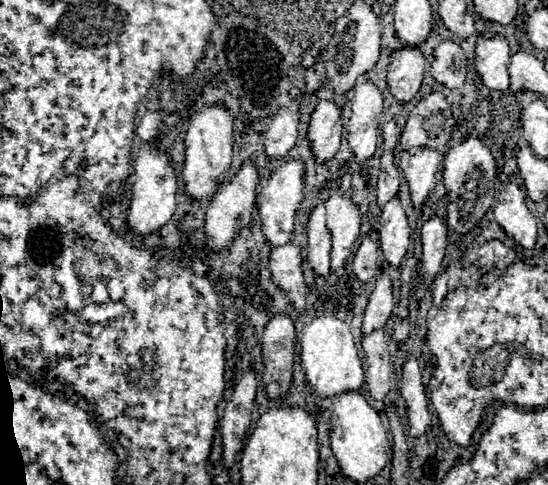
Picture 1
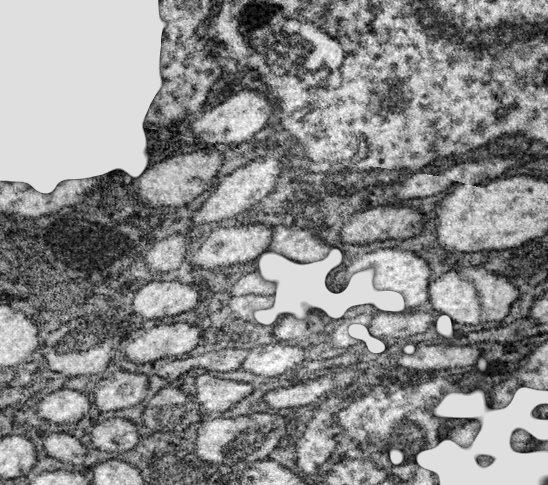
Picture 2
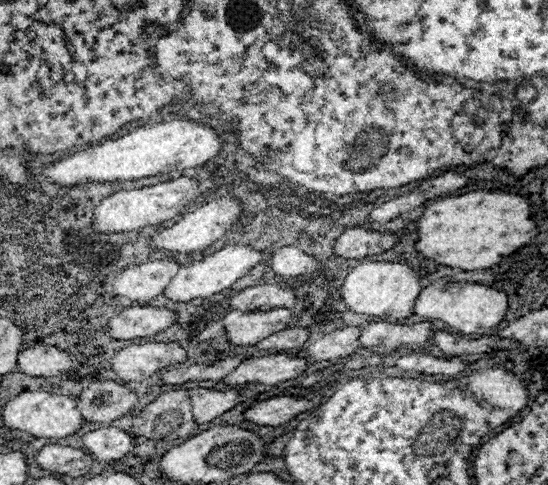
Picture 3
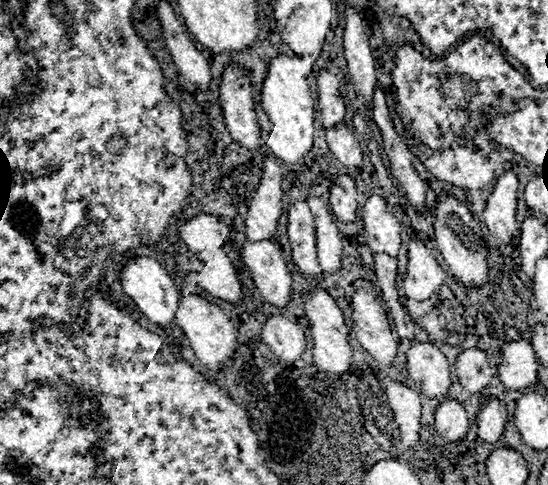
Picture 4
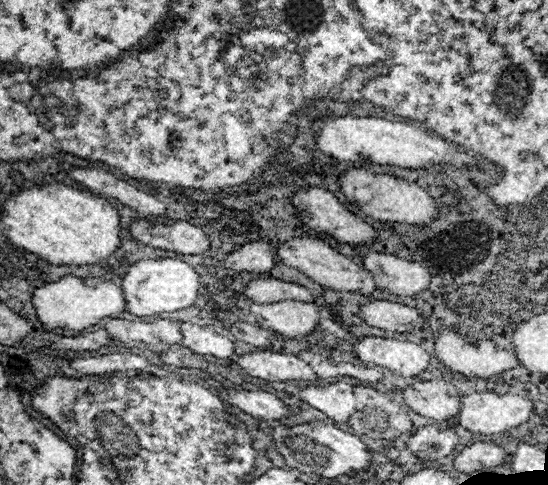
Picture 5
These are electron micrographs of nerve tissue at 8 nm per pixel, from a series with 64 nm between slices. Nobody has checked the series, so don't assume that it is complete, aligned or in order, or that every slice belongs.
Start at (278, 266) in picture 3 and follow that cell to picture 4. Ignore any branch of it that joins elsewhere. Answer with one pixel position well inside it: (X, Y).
(267, 206)

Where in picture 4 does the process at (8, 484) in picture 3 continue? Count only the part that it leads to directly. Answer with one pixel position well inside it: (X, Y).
(508, 470)

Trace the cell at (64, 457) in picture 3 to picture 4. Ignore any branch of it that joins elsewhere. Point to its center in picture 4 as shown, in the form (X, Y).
(492, 421)

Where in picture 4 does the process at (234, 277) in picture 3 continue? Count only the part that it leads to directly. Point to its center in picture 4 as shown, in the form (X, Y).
(271, 275)

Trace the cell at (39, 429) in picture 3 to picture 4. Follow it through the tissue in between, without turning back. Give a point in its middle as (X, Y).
(452, 421)

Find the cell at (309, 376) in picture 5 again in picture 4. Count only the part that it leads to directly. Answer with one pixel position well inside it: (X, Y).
(383, 231)

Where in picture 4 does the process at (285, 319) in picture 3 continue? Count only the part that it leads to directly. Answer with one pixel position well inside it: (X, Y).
(331, 244)

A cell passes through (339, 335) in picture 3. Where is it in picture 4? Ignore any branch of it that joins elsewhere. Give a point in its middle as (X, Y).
(346, 147)

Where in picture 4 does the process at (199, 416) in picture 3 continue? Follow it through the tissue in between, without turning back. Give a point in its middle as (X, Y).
(424, 277)

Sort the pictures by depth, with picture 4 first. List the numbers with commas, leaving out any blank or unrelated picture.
4, 2, 1, 5, 3

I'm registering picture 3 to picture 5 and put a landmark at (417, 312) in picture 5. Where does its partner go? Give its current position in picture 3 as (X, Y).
(130, 312)

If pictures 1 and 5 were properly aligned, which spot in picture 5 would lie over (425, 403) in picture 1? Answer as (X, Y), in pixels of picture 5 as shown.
(95, 371)

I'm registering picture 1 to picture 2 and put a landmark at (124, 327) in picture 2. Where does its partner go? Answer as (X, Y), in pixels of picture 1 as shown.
(340, 94)

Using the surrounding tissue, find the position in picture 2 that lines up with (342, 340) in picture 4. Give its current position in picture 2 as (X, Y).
(167, 304)

